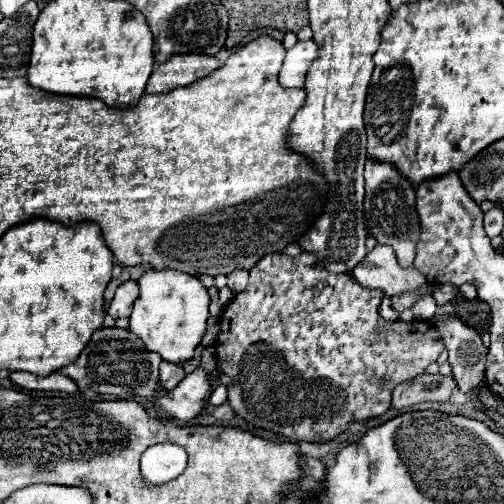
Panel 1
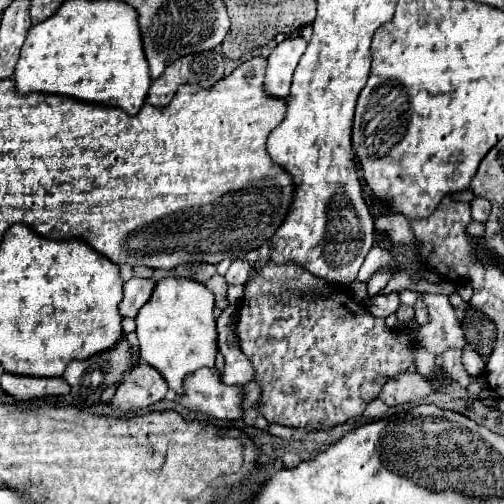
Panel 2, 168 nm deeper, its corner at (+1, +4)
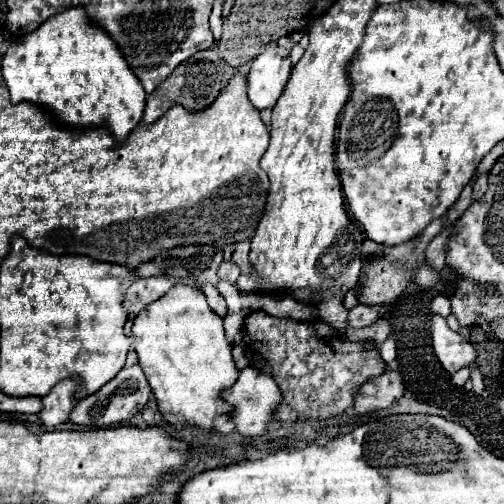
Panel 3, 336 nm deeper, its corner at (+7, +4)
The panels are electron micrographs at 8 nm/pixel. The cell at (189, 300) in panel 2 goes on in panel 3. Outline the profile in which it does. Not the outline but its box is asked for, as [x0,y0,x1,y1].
[132,284,238,432]

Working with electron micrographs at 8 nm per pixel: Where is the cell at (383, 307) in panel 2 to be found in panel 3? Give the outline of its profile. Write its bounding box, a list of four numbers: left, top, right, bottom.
[348,304,380,328]

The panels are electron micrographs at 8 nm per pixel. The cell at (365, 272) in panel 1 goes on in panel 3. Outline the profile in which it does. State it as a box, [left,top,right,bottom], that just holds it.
[432,314,478,374]

